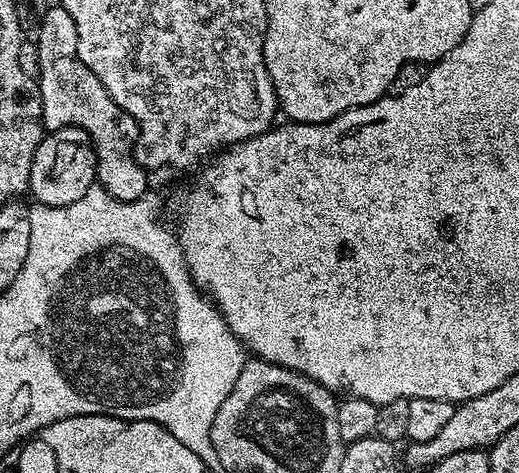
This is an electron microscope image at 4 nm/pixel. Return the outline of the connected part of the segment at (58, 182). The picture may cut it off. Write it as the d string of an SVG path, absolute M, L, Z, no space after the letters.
M62 127L44 134L35 150L31 170L30 194L35 194L34 202L45 207L64 207L81 201L89 188L96 186L95 147L89 133L80 127Z

